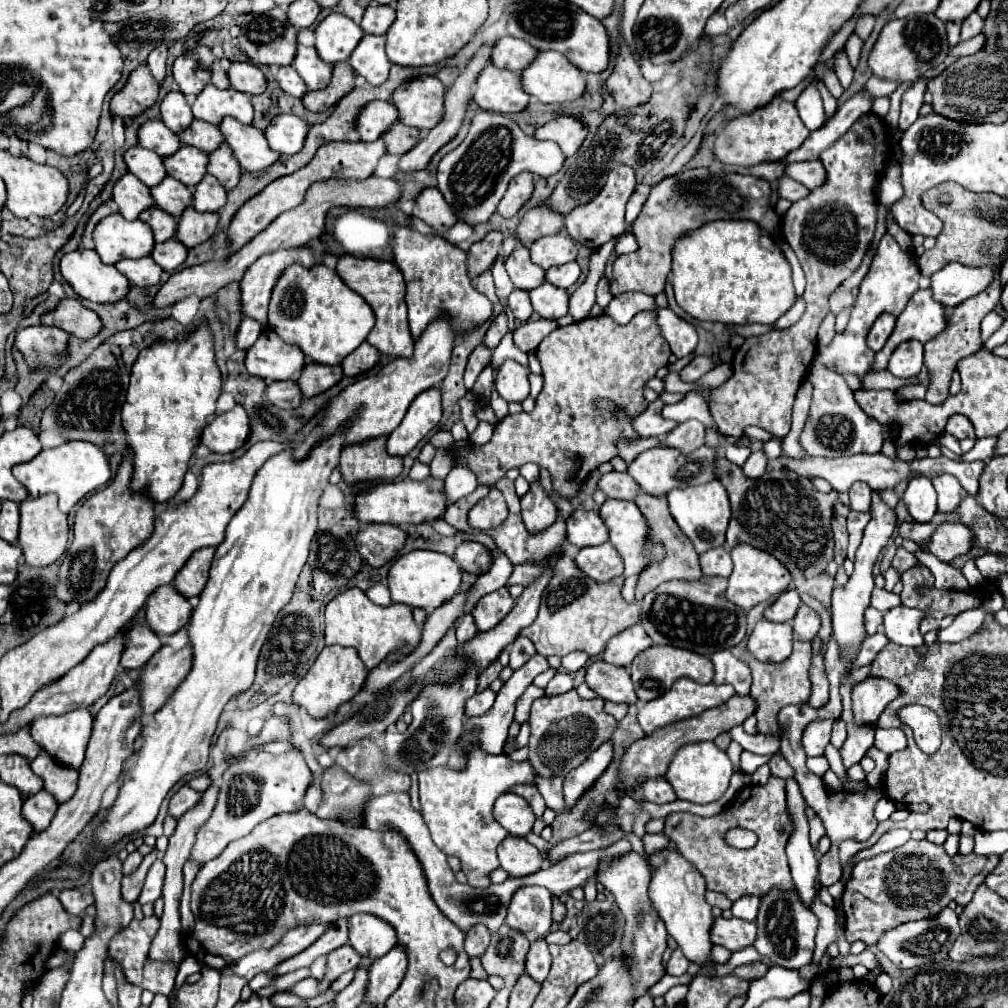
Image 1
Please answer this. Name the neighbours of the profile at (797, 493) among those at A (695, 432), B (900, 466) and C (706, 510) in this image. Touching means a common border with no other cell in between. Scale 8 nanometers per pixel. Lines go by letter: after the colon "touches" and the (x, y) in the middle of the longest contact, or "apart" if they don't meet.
A: apart
B: touches (795, 472)
C: touches (729, 505)

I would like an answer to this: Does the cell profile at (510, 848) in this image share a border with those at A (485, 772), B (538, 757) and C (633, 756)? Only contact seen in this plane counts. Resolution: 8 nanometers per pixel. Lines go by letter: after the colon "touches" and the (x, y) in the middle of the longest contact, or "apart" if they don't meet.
A: touches (497, 848)
B: apart
C: apart

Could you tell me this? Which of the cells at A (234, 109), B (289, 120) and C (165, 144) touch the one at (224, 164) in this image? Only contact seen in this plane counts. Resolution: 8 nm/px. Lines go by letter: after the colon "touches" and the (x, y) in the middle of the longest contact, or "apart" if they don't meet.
A: apart
B: apart
C: apart

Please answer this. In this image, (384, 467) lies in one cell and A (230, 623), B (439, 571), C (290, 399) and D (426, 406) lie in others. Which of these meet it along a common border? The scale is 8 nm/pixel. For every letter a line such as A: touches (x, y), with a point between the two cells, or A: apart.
A: touches (340, 455)
B: apart
C: apart
D: touches (388, 451)

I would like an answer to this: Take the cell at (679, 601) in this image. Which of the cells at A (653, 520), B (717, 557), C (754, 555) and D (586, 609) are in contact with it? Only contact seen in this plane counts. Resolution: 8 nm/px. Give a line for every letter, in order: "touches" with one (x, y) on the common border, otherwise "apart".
A: touches (668, 581)
B: touches (714, 575)
C: touches (732, 601)
D: touches (640, 611)

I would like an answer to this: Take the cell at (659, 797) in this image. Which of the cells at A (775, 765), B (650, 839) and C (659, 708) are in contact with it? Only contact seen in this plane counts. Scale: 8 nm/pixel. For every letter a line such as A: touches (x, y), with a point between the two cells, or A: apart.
A: apart
B: apart
C: apart

